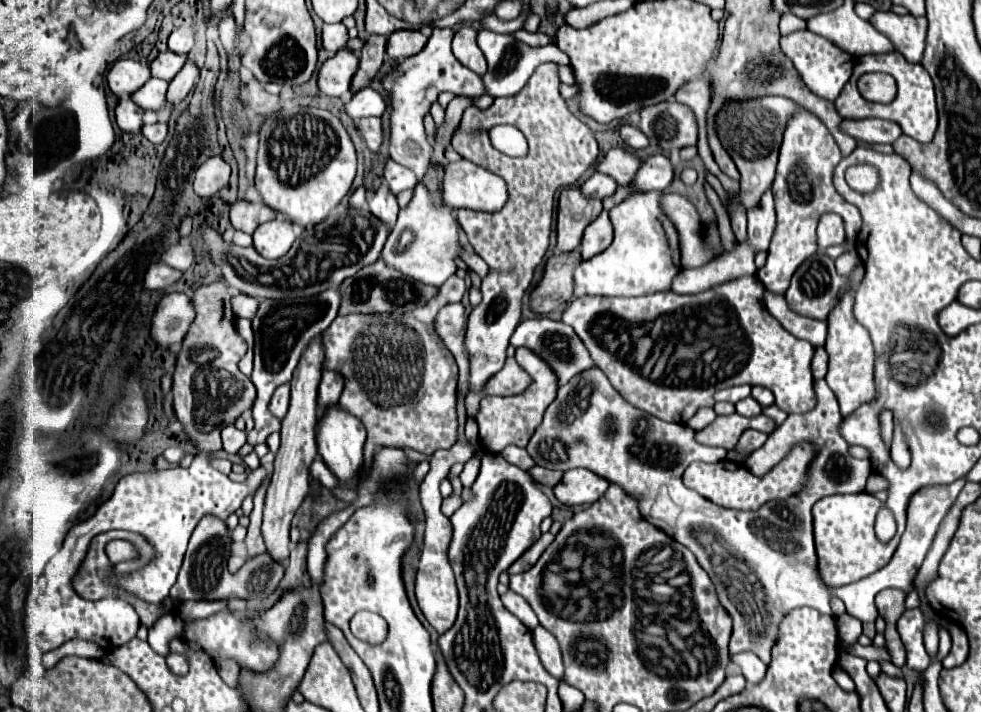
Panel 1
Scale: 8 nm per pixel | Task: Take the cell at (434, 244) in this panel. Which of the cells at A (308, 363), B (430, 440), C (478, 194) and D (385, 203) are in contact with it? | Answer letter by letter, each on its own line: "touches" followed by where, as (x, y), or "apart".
A: apart
B: touches (447, 279)
C: touches (448, 205)
D: touches (396, 220)

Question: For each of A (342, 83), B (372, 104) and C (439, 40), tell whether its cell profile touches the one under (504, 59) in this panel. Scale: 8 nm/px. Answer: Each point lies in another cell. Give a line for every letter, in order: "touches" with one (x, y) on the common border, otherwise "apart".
A: apart
B: apart
C: touches (484, 84)

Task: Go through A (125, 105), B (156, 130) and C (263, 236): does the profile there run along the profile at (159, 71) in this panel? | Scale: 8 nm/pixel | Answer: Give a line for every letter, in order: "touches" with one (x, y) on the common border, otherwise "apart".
A: apart
B: apart
C: apart

